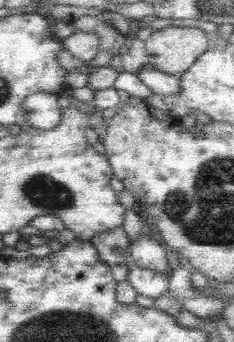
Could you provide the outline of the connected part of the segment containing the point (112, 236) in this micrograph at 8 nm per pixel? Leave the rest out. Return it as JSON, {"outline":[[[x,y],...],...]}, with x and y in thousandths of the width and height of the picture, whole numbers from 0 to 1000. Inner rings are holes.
{"outline":[[[521,661],[432,673],[385,702],[415,728],[423,754],[466,778],[547,769],[551,693]]]}

